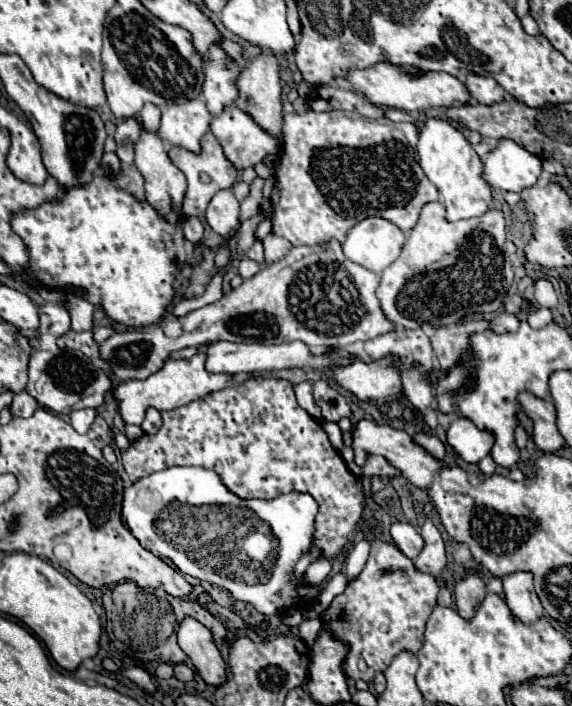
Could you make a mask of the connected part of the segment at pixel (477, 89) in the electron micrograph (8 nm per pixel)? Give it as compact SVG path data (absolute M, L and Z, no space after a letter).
M468 74L464 86L466 86L470 98L474 98L478 104L494 106L494 104L502 102L502 98L504 98L504 88L492 76Z

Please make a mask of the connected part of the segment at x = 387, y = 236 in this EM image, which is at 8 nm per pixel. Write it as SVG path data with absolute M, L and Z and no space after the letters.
M382 218L358 222L344 242L344 256L376 274L388 268L400 254L406 234Z

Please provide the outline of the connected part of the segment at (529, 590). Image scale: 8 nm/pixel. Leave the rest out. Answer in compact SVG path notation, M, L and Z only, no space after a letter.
M530 572L510 574L510 576L502 578L502 582L504 582L506 604L520 622L532 624L544 616L544 608L534 592Z

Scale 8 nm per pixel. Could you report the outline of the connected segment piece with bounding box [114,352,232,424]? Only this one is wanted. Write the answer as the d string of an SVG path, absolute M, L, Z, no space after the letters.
M198 352L188 360L170 360L170 362L166 362L164 368L150 374L150 378L146 378L146 380L130 380L130 382L124 382L124 384L116 386L114 396L120 400L118 406L120 406L120 414L122 414L124 422L126 424L142 424L144 414L146 414L146 410L150 406L154 406L156 410L174 410L178 406L200 400L200 398L208 396L210 392L222 390L222 388L232 384L230 374L206 372L204 362L206 362L206 354Z

